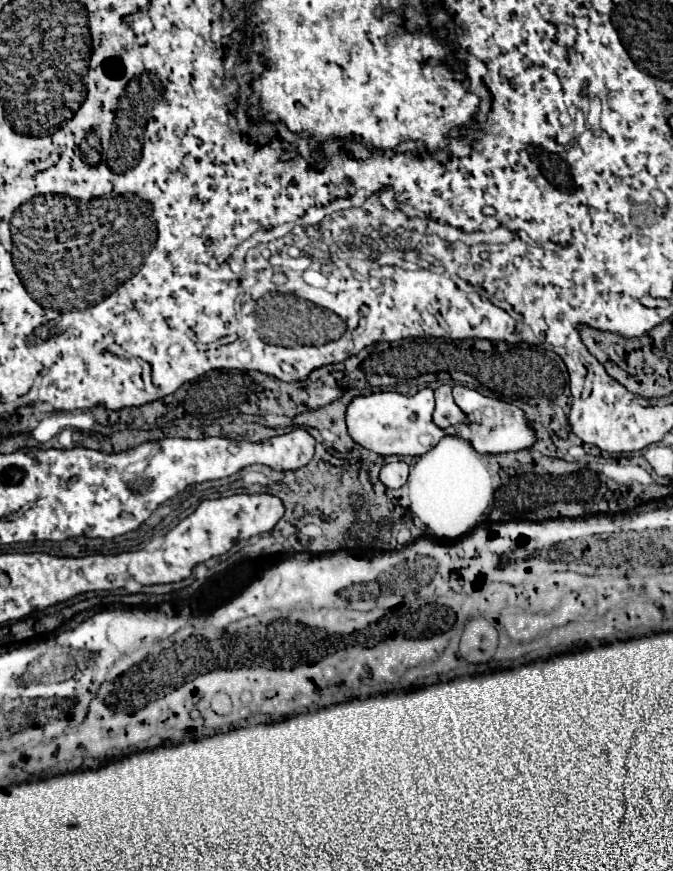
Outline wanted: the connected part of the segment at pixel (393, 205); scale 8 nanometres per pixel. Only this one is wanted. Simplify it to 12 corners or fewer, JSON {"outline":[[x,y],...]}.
{"outline":[[390,186],[379,192],[383,207],[394,211],[401,203]]}

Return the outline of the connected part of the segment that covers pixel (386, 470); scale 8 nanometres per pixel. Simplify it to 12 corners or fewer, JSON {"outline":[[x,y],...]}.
{"outline":[[406,462],[386,464],[380,480],[386,488],[400,488],[408,480]]}

